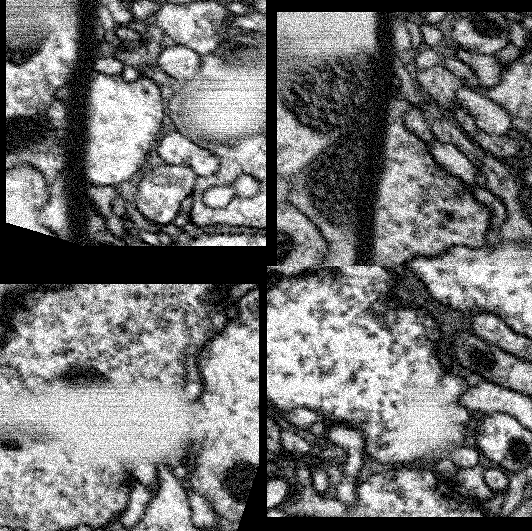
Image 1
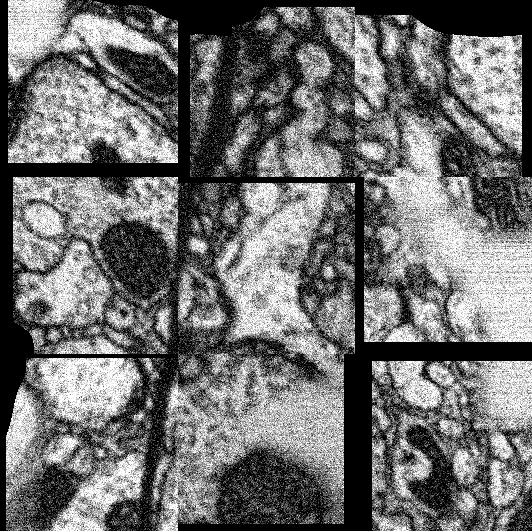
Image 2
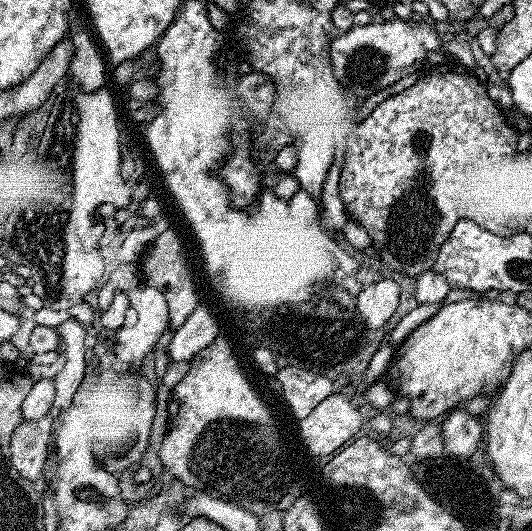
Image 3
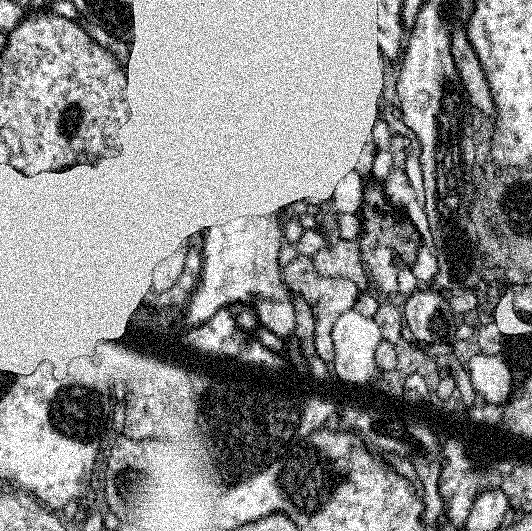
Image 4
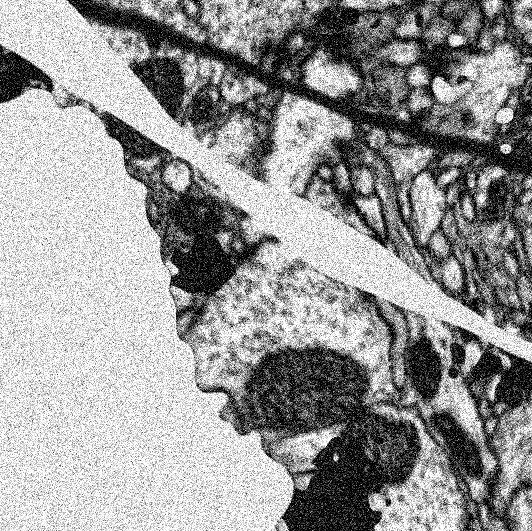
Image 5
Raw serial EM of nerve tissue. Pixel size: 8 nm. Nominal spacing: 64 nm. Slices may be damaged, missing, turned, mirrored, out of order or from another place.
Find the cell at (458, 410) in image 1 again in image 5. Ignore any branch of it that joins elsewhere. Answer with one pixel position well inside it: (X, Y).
(470, 25)

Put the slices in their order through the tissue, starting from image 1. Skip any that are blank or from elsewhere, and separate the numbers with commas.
1, 5, 4, 2, 3

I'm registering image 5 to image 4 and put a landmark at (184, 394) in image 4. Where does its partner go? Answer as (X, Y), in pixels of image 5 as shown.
(244, 362)

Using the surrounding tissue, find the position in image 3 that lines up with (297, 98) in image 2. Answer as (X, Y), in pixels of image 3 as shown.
(198, 73)

